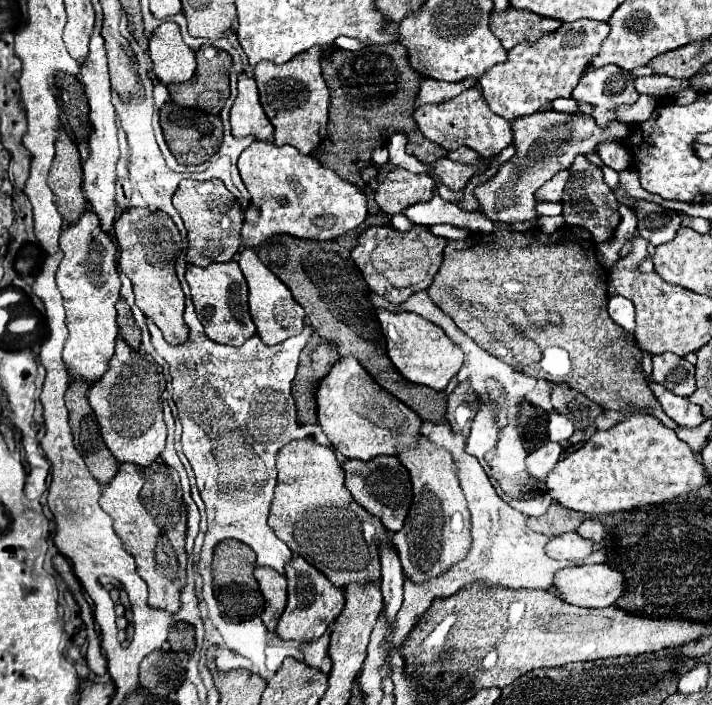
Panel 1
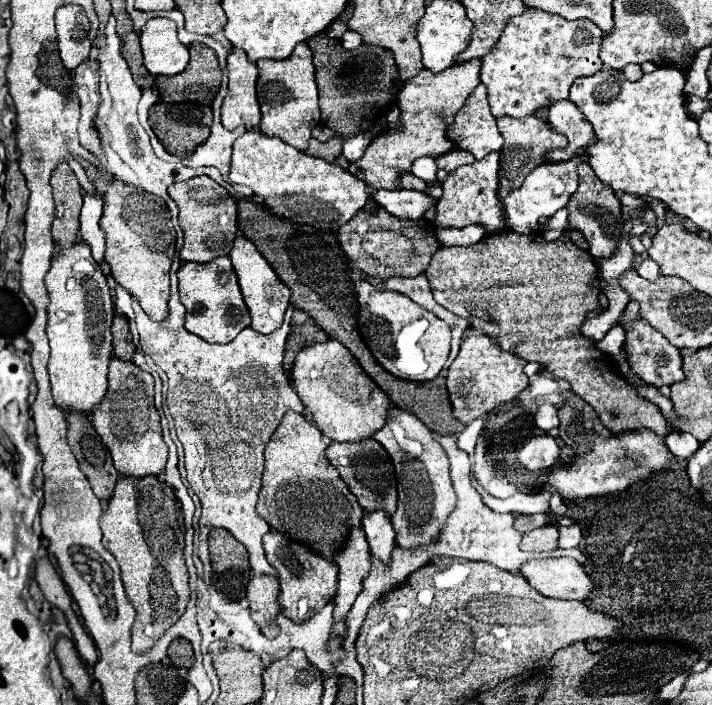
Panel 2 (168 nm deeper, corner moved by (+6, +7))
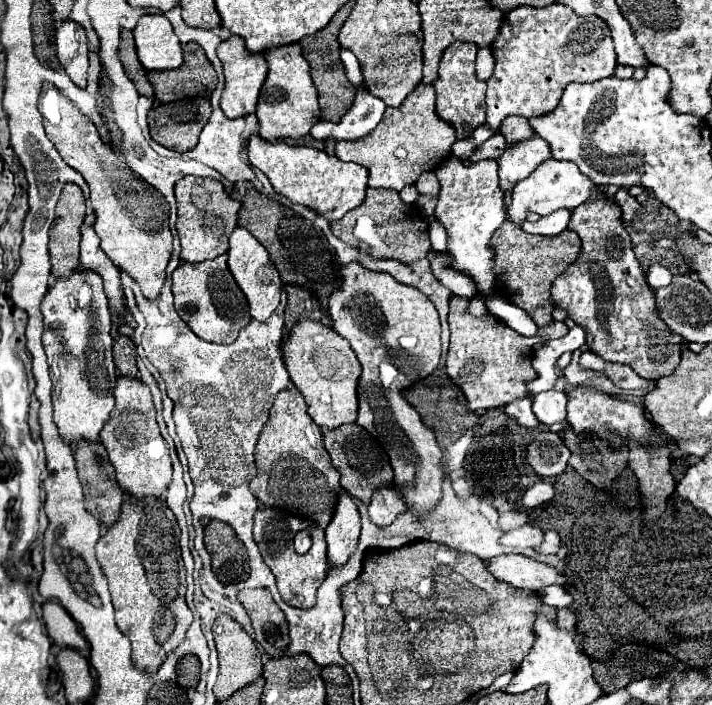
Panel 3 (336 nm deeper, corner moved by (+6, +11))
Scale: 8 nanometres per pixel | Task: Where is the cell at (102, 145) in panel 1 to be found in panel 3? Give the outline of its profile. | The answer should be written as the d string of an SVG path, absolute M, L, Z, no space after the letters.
M88 226L82 232L82 244L80 244L80 268L88 272L96 272L104 280L104 290L108 296L112 318L118 320L118 324L126 324L126 298L120 284L120 272L112 264L112 260L104 254L100 248L100 238Z

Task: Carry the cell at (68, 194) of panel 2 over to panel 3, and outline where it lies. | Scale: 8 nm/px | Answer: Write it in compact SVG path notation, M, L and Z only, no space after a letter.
M66 184L56 206L56 218L50 228L50 272L56 278L70 278L80 266L80 226L84 222L84 196L76 184Z

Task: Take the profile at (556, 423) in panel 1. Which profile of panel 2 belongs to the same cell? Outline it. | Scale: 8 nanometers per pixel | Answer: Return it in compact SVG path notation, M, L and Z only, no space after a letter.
M542 404L538 408L538 412L534 414L534 422L540 430L548 432L552 428L558 428L558 410L552 404Z

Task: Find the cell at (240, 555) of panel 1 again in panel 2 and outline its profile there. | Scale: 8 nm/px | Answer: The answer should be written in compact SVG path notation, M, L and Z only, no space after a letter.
M212 530L210 538L210 562L212 562L212 586L226 600L242 600L246 598L246 586L252 576L246 548L238 544L226 530Z

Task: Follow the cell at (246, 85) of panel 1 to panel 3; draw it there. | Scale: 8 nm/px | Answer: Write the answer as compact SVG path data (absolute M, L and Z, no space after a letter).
M230 36L228 40L224 40L218 46L218 58L224 66L224 76L226 76L226 84L224 84L224 92L220 98L220 108L228 118L240 118L246 114L252 114L256 110L256 102L258 102L258 94L260 88L266 80L268 74L268 64L264 60L264 54L254 54L246 50L246 44L240 36Z

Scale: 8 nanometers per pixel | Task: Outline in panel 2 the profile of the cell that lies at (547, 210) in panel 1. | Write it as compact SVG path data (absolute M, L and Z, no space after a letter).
M574 156L572 160L568 162L558 162L558 164L540 164L538 168L534 170L540 170L540 172L530 172L524 180L524 184L514 190L506 200L504 200L504 208L506 208L506 214L508 214L508 228L514 230L514 232L522 232L522 234L528 234L532 230L536 230L536 224L538 224L538 218L542 216L552 216L556 210L564 208L566 202L570 200L570 196L576 192L576 178L572 174L566 174L566 172L560 172L560 170L576 170L576 166L580 164L580 156Z

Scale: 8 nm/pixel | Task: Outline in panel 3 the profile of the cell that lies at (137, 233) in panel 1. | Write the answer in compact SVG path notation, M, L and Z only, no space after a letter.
M42 82L42 92L38 98L38 110L44 116L44 130L50 142L56 146L62 160L80 172L90 188L90 202L96 214L94 220L94 232L100 236L100 246L106 252L106 256L126 274L130 274L142 288L146 298L158 298L158 292L162 288L162 280L166 278L164 270L172 254L172 234L168 228L168 202L162 194L158 194L150 184L146 184L138 174L134 174L126 162L122 162L98 136L98 130L94 124L50 82Z

